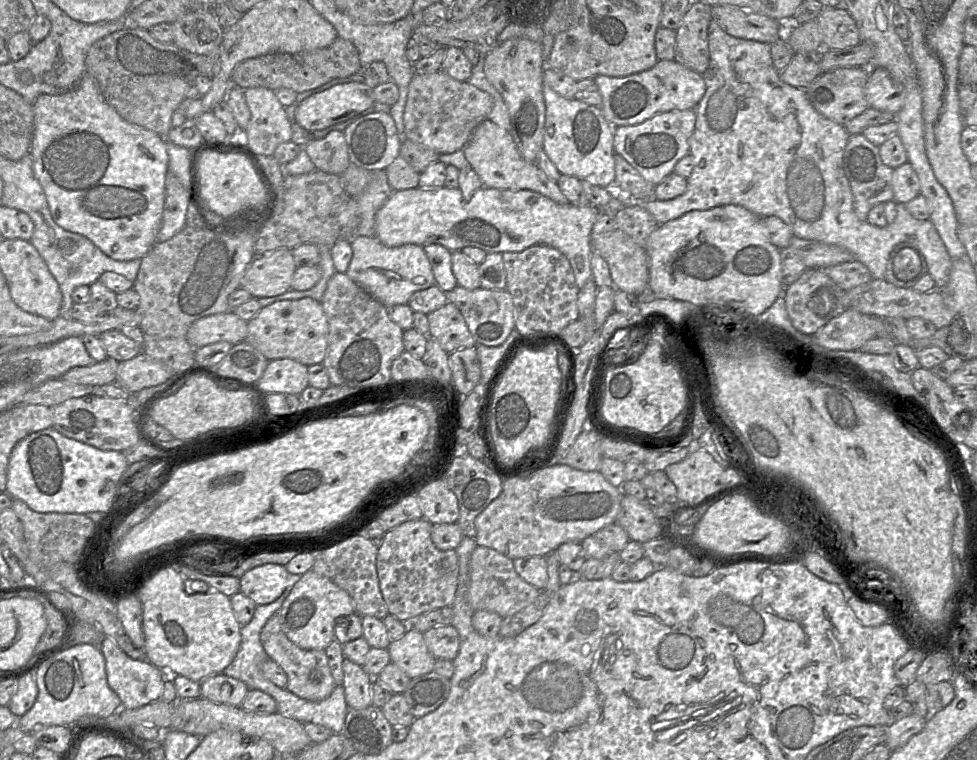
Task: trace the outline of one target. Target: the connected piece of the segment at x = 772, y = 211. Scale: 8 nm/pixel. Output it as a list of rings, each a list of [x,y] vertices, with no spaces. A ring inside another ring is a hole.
[[[713,19],[708,27],[708,44],[710,62],[707,70],[702,74],[706,85],[706,91],[703,98],[695,107],[695,130],[689,138],[689,154],[693,159],[693,170],[687,178],[686,190],[683,194],[671,200],[657,200],[652,198],[646,201],[640,201],[643,207],[655,218],[658,225],[679,218],[685,213],[693,210],[708,210],[717,206],[736,204],[748,209],[758,216],[776,216],[780,218],[791,228],[795,237],[837,245],[850,251],[854,256],[854,260],[860,261],[869,269],[873,279],[884,279],[890,253],[897,245],[908,243],[918,249],[924,256],[928,267],[928,273],[934,279],[936,289],[945,290],[950,277],[952,260],[944,242],[930,219],[918,220],[914,218],[906,209],[905,204],[902,203],[896,204],[897,216],[894,222],[885,227],[874,226],[866,220],[860,220],[856,216],[853,207],[853,194],[843,169],[843,156],[850,134],[847,132],[844,125],[838,124],[818,113],[807,99],[805,90],[793,87],[780,79],[780,72],[774,67],[771,58],[770,44],[731,36],[722,30]]]

